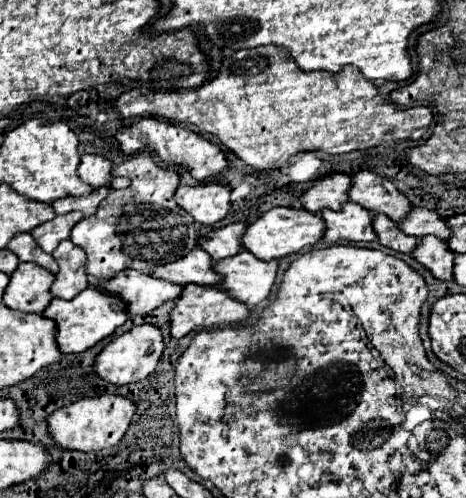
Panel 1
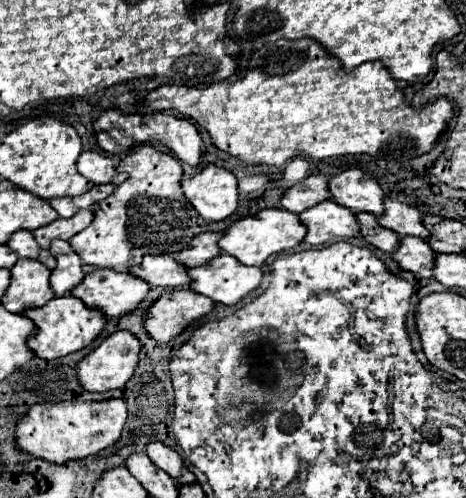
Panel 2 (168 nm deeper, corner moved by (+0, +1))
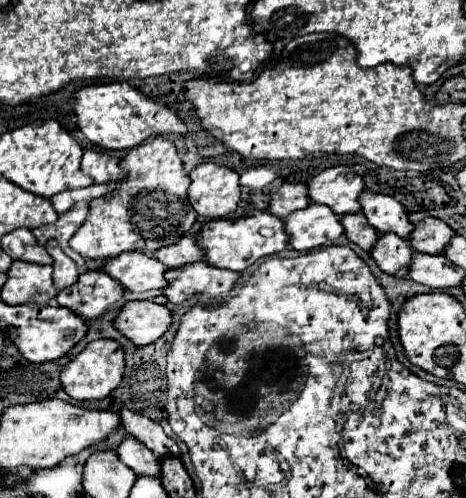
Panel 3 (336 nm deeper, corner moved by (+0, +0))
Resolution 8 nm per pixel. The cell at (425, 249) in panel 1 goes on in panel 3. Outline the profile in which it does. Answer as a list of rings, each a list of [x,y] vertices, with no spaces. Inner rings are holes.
[[[392,233],[380,235],[378,243],[370,251],[380,269],[394,277],[408,277],[408,263],[412,261],[412,253],[414,249],[410,247],[410,243]]]

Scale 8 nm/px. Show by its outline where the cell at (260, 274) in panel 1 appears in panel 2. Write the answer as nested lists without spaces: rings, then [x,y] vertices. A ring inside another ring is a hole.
[[[220,254],[214,260],[206,262],[200,268],[190,268],[188,270],[190,276],[190,290],[208,296],[210,300],[218,302],[218,304],[226,304],[226,306],[234,306],[238,304],[246,294],[250,294],[252,290],[256,290],[260,286],[262,280],[262,270],[260,268],[248,268],[240,262],[236,262],[236,258],[230,258],[228,254]]]

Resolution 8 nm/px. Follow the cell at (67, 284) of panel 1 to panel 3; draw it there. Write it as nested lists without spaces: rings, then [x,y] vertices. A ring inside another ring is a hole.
[[[48,241],[46,243],[46,249],[50,251],[52,259],[54,259],[54,275],[52,275],[52,281],[54,281],[54,287],[56,289],[64,289],[72,283],[76,283],[80,271],[76,267],[76,263],[64,255],[64,251],[60,249],[60,245],[56,241]]]

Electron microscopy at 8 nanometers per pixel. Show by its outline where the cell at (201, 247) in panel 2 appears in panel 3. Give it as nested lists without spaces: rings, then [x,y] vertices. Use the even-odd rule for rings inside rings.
[[[184,235],[184,239],[180,239],[178,243],[162,247],[160,251],[156,251],[154,257],[158,261],[162,261],[168,269],[172,269],[172,267],[182,267],[182,265],[194,263],[194,261],[202,261],[204,249],[196,243],[194,237]]]

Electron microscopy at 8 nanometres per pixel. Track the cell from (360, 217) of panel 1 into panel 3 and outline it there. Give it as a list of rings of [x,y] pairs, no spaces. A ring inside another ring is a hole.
[[[310,203],[306,209],[288,215],[284,219],[284,229],[290,235],[290,247],[296,251],[310,251],[322,247],[326,245],[326,241],[334,241],[344,235],[344,225],[340,223],[340,217],[328,205],[320,205],[320,203]]]

